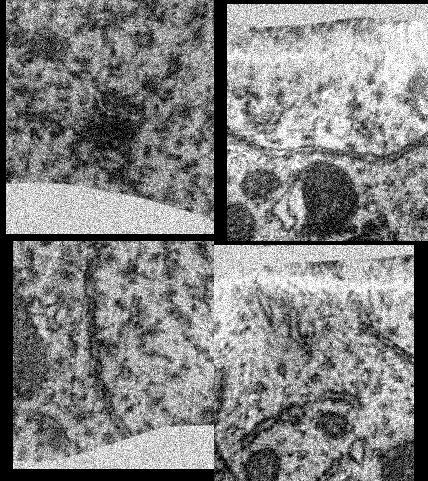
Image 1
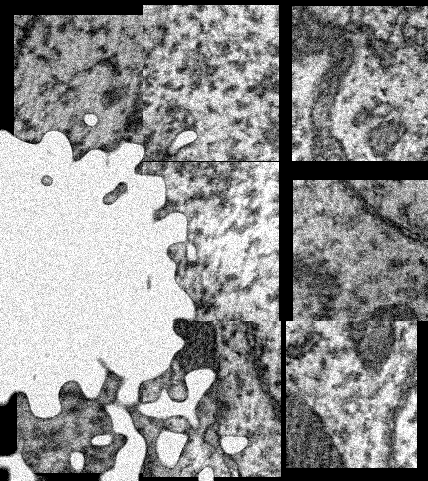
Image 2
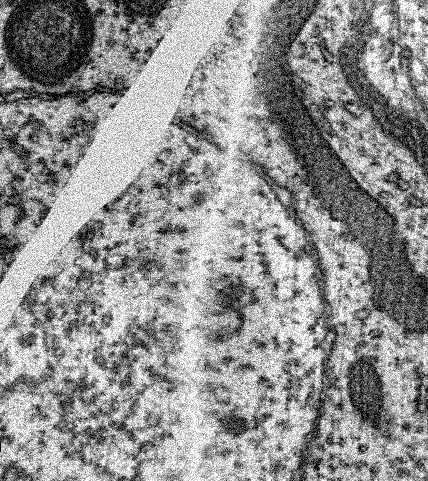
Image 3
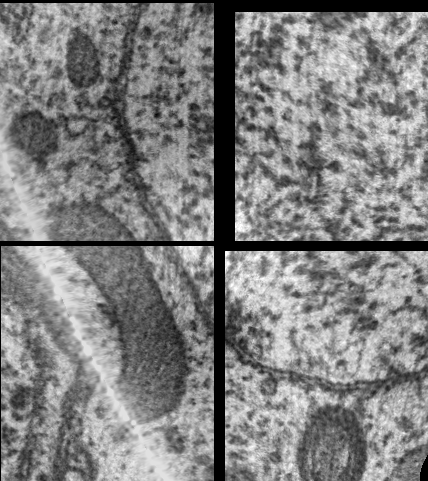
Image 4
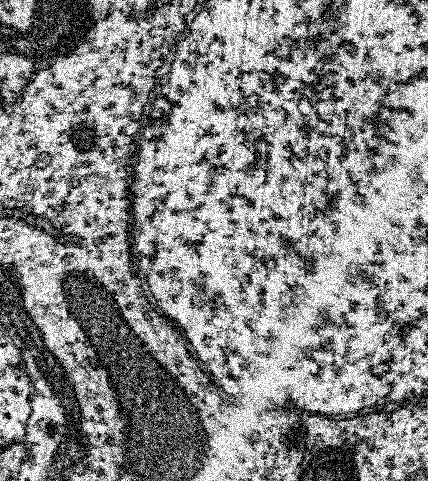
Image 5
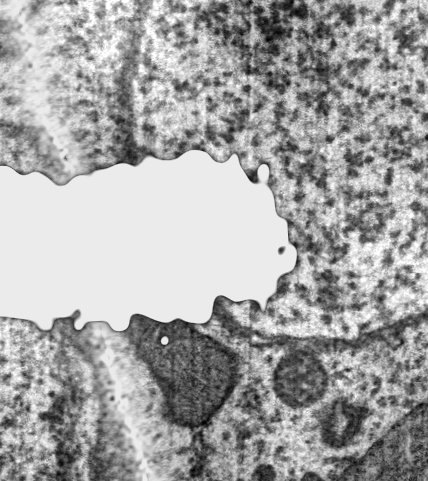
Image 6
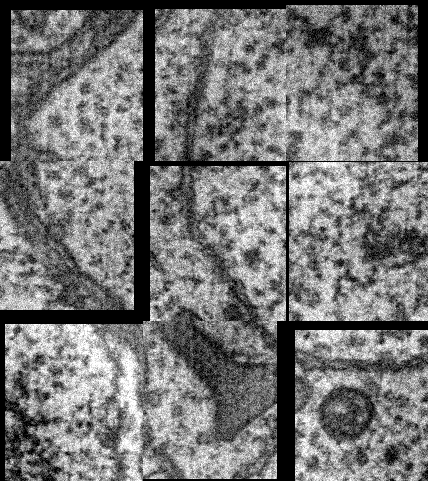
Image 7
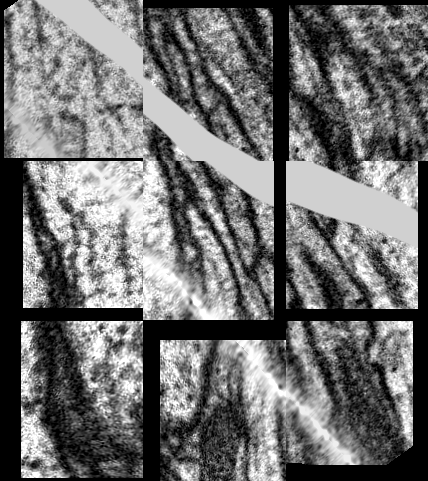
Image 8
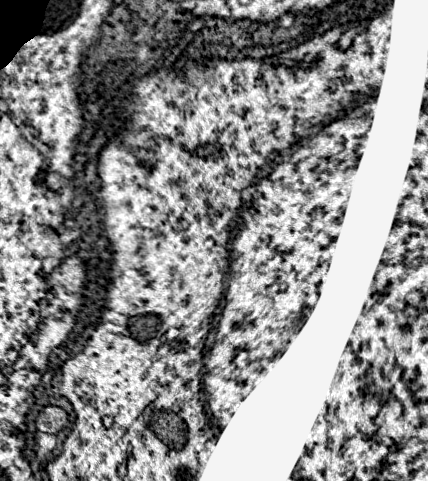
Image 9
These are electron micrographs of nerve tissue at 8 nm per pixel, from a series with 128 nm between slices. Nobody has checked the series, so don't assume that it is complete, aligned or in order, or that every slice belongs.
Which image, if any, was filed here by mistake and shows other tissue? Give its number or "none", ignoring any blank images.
8

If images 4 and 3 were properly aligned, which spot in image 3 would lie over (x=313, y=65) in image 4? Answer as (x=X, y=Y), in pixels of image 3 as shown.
(x=142, y=411)

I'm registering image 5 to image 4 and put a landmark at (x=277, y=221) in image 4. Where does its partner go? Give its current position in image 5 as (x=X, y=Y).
(x=249, y=276)

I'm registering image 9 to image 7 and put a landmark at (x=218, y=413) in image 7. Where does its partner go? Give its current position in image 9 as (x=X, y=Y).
(x=116, y=409)

